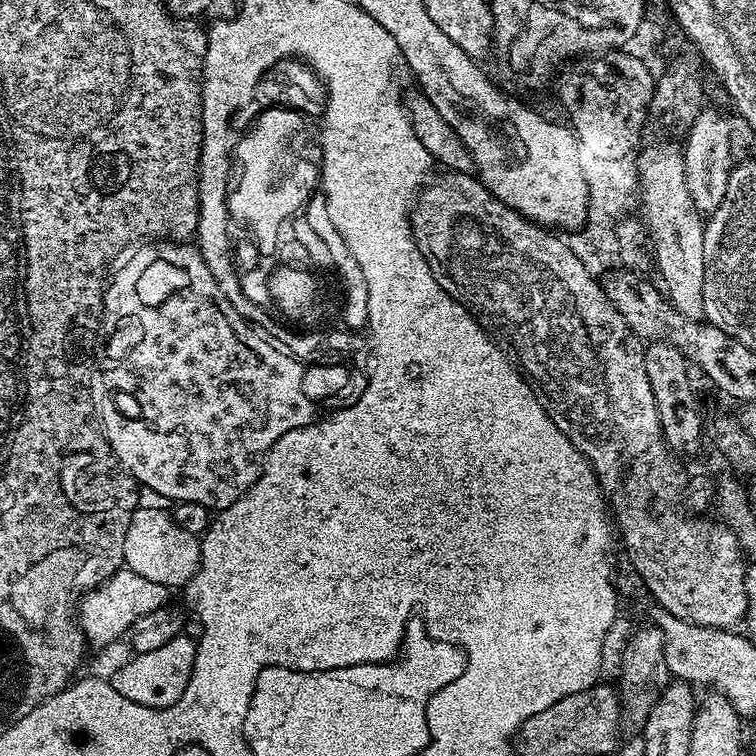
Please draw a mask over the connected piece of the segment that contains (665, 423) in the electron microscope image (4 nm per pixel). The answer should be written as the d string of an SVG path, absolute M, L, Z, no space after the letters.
M664 340L649 343L644 350L646 358L646 378L650 380L650 390L654 390L654 406L658 406L658 422L662 426L664 441L673 453L696 452L700 448L700 408L696 405L696 394L692 390L692 380L688 377L690 365L684 355L674 345Z

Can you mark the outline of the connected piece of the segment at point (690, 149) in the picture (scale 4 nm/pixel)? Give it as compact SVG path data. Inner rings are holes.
M704 106L683 137L686 190L690 192L690 202L694 202L697 212L701 214L713 212L726 196L728 173L734 167L731 136L732 128L728 125L727 118L718 109Z

